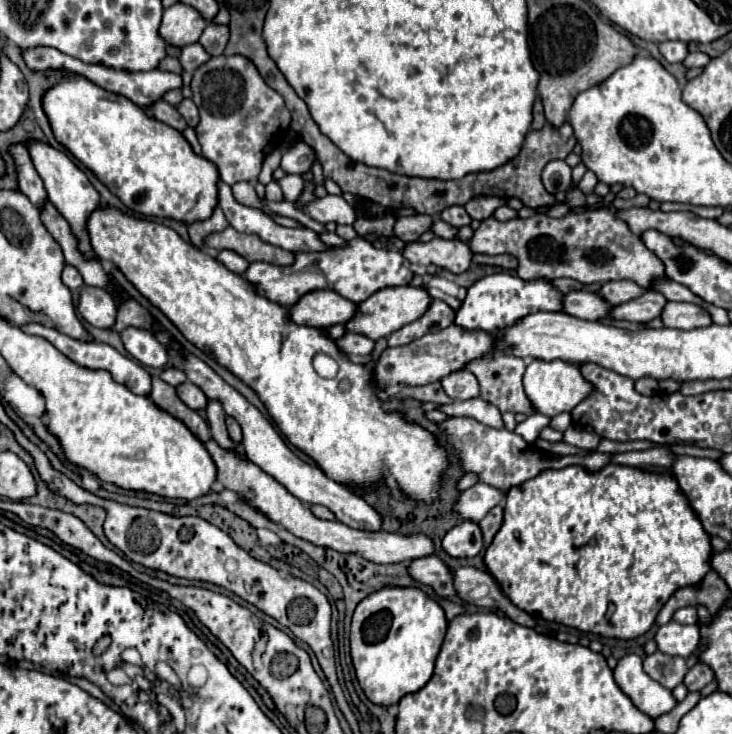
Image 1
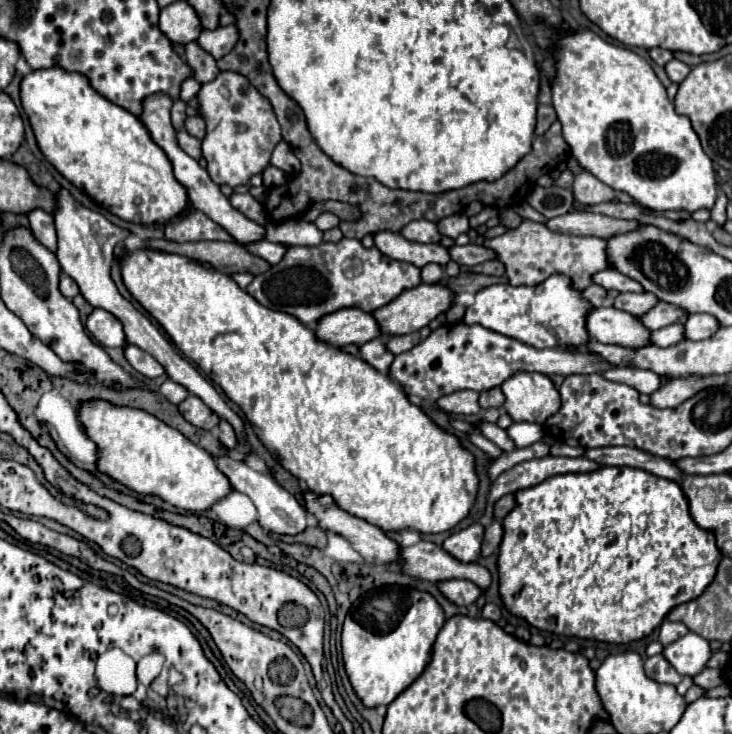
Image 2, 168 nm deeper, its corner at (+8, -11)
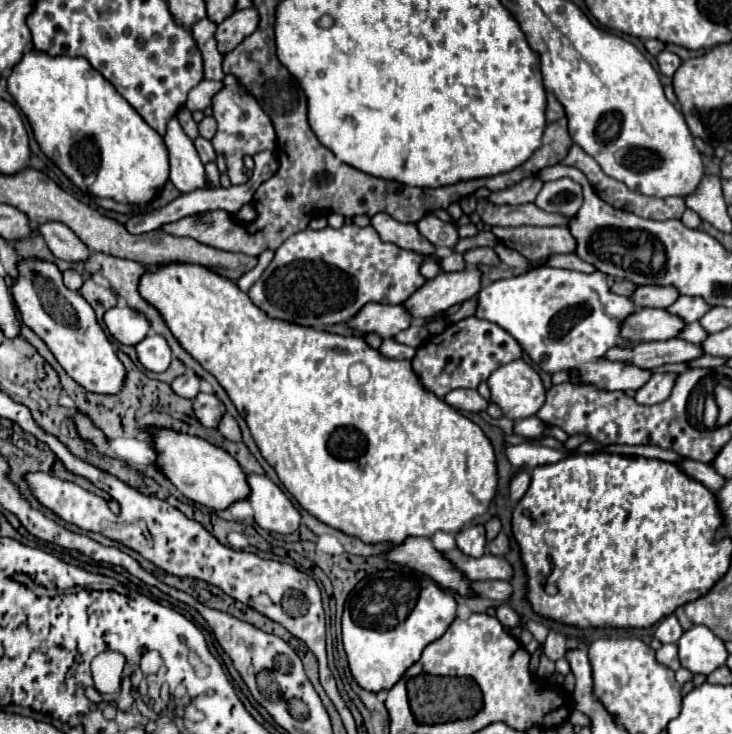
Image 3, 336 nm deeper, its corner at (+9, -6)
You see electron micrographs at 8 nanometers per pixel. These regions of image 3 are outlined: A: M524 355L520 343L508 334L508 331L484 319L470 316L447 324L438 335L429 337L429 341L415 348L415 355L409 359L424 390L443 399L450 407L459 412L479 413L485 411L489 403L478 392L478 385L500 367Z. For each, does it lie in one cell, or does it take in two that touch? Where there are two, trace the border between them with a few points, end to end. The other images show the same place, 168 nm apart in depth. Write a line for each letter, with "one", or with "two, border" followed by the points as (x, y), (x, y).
A: two, border (475, 389), (467, 387), (456, 388), (450, 390), (443, 398)

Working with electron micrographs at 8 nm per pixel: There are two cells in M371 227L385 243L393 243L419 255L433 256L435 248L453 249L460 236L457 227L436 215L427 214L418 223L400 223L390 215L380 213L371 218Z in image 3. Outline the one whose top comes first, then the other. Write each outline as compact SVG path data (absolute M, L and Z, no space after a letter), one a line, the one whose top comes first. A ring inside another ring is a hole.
M380 213L371 218L371 227L385 243L393 243L407 251L414 251L419 255L433 256L435 245L418 232L415 224L400 223L390 215Z
M425 215L418 223L415 223L415 226L424 238L435 245L435 248L453 249L460 239L457 227L450 222L447 223L442 219L438 219L436 215Z

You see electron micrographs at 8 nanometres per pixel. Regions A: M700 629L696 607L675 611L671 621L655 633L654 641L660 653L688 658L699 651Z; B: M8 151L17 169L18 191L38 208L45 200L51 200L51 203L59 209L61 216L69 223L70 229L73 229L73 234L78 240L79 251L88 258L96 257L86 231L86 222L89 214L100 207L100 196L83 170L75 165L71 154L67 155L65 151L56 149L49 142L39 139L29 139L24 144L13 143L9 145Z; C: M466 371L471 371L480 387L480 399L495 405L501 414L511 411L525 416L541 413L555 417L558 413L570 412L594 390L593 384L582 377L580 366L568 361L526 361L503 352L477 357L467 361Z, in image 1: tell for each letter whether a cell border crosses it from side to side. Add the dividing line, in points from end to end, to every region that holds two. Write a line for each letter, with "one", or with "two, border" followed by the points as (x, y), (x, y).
A: two, border (672, 617), (681, 623), (698, 623)
B: two, border (24, 143), (30, 156), (30, 161), (42, 180), (48, 199)
C: two, border (528, 361), (522, 376), (522, 385), (525, 395), (538, 412)

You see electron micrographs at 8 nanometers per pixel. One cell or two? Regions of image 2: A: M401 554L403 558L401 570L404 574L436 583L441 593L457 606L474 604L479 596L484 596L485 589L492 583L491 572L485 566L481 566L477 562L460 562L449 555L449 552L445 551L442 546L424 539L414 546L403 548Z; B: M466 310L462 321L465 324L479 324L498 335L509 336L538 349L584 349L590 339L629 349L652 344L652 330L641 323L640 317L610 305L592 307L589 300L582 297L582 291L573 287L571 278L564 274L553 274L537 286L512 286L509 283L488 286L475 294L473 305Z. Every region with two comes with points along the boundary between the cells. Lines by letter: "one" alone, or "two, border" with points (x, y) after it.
A: two, border (436, 583), (447, 579), (468, 579), (484, 589)
B: two, border (592, 307), (586, 315), (585, 321), (586, 330), (590, 338)

